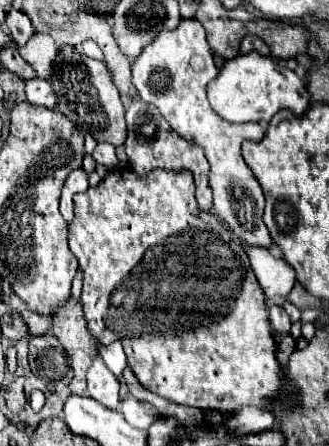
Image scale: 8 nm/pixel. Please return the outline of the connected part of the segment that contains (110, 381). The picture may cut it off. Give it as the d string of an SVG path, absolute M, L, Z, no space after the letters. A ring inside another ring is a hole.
M96 357L92 367L88 369L88 393L92 399L102 403L108 409L118 407L118 379L116 375L106 367L106 363Z

